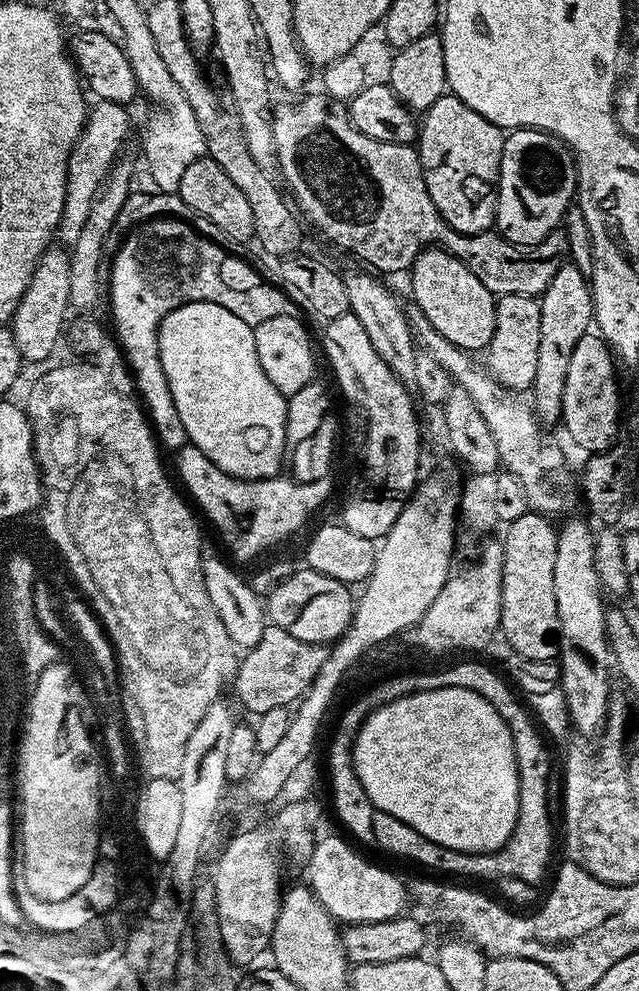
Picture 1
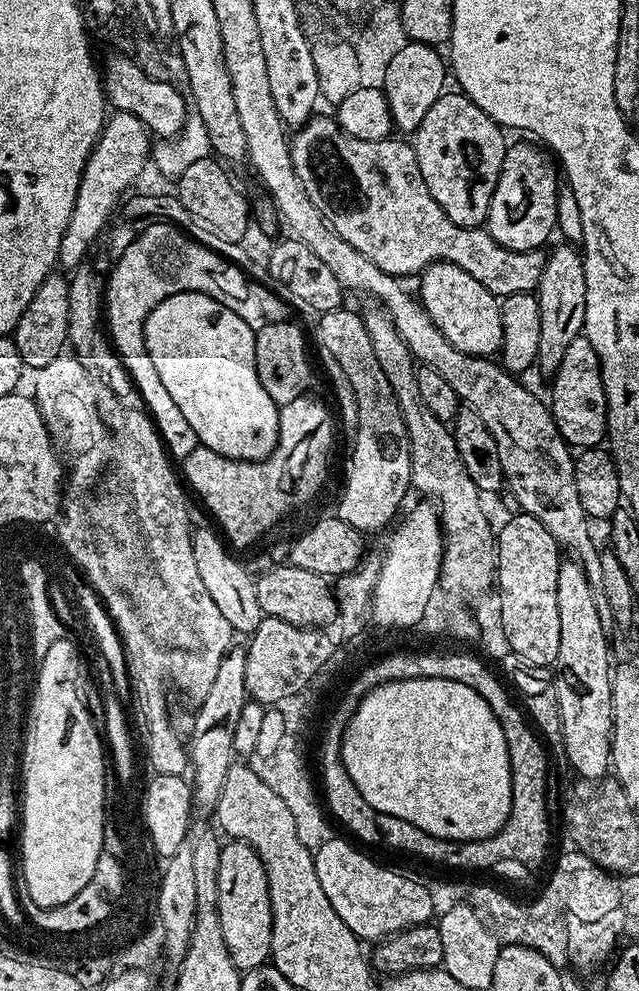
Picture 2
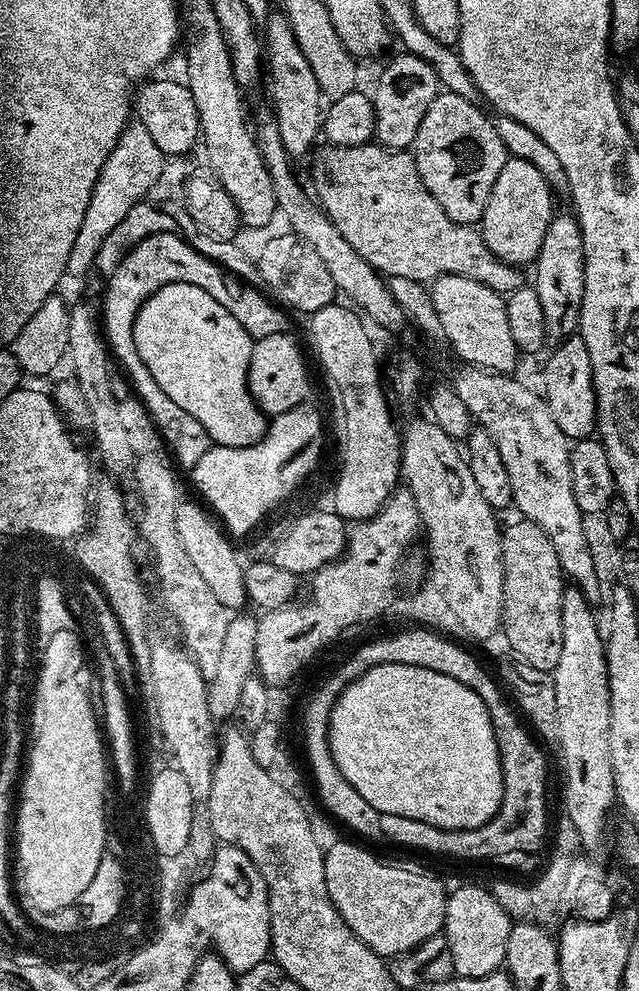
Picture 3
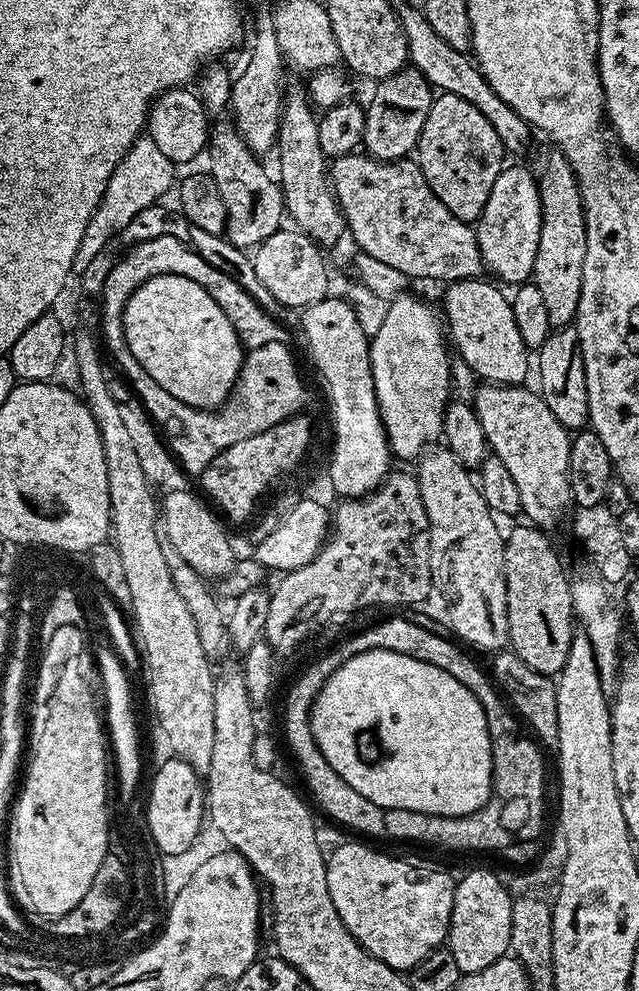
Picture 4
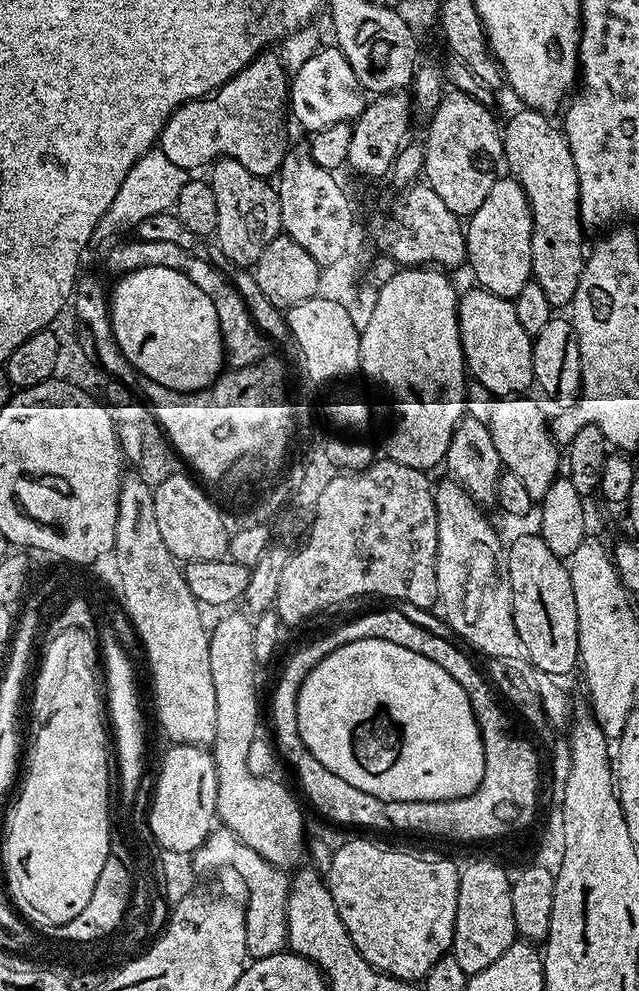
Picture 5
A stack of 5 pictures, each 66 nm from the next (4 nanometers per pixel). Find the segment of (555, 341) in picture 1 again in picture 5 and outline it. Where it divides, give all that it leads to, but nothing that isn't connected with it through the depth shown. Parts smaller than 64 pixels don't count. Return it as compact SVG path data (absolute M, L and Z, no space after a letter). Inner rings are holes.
M521 107L508 121L502 124L504 141L504 158L507 167L512 167L511 175L522 186L532 211L532 241L530 242L530 258L532 259L532 280L550 298L553 309L571 305L574 294L578 290L578 282L582 278L586 259L584 235L586 229L580 220L580 187L578 186L578 166L574 166L574 154L568 145L568 139L559 127L551 124L549 117L533 108Z

